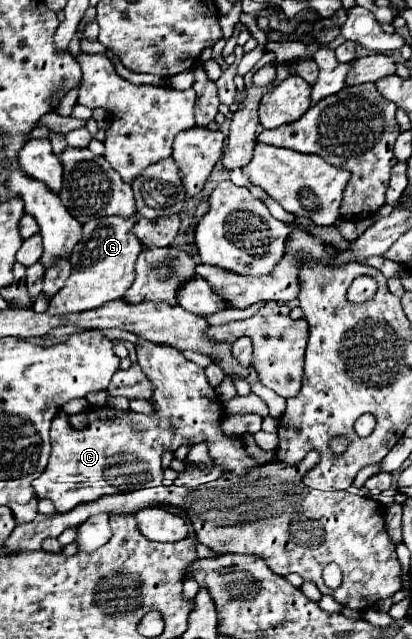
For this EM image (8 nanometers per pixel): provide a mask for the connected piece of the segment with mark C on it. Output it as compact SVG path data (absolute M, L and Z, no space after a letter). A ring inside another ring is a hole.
M140 336L136 354L142 372L154 384L152 402L158 410L154 416L124 416L124 412L104 406L88 410L88 426L84 430L74 430L66 414L58 414L52 420L50 462L42 476L32 482L32 488L38 498L50 498L58 512L68 512L68 508L92 502L104 494L122 494L160 486L160 456L164 450L174 452L180 444L208 440L214 462L238 476L256 466L256 460L246 454L240 438L228 438L220 432L222 404L206 380L204 368L186 360L178 348L148 342Z

